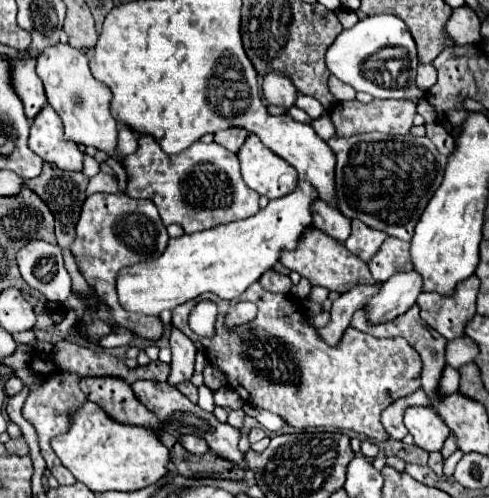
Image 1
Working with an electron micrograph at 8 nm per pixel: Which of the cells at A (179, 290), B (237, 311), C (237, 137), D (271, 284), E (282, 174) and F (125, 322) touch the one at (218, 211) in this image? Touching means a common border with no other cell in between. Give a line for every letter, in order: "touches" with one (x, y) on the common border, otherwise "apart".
A: touches (223, 223)
B: apart
C: touches (225, 147)
D: apart
E: touches (243, 179)
F: touches (153, 204)

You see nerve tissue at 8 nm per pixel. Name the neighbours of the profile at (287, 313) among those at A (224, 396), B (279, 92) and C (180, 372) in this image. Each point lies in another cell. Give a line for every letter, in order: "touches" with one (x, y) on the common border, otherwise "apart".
A: touches (232, 389)
B: apart
C: touches (184, 334)

